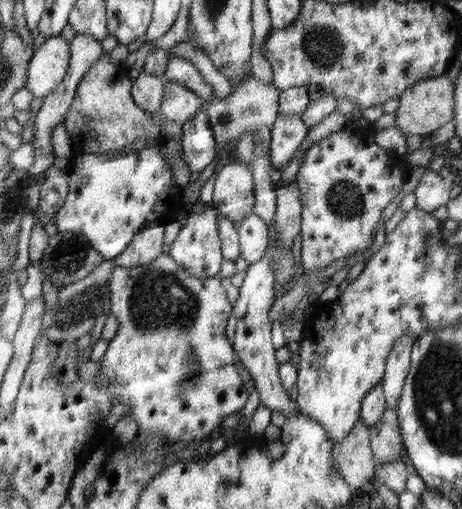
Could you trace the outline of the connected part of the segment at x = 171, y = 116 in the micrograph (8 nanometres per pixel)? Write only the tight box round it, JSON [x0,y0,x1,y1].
[160,81,203,125]

